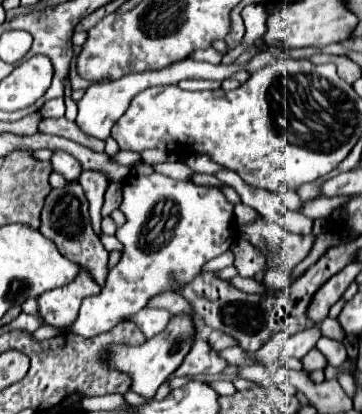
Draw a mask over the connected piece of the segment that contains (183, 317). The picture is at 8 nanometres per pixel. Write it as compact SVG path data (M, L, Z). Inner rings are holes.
M179 314L179 316L171 316L167 328L163 332L159 332L157 336L149 338L145 344L141 346L111 346L111 366L117 366L117 370L131 374L133 384L131 390L135 390L137 394L145 396L145 398L153 398L153 394L157 392L157 388L179 368L179 364L183 362L183 358L189 354L191 346L193 346L193 338L195 338L195 318L191 314Z

